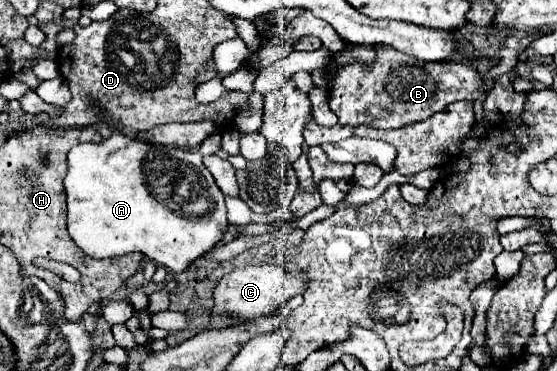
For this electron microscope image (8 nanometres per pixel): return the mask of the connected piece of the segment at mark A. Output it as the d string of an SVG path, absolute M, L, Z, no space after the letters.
M114 131L110 139L98 145L80 143L70 149L64 187L68 193L70 237L86 255L96 259L144 253L154 263L174 273L182 273L192 261L204 257L212 247L216 247L224 239L224 233L230 225L226 219L224 193L218 189L210 171L202 165L200 151L150 145L126 137L118 131Z

